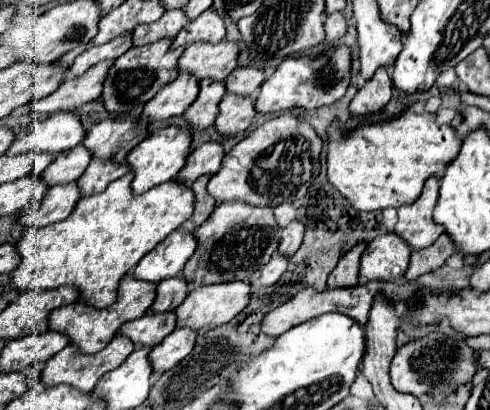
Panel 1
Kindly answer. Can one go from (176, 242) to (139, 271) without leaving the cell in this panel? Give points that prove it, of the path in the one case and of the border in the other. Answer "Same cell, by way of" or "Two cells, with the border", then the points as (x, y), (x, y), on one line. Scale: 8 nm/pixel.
Same cell, by way of (173, 268), (163, 271)

